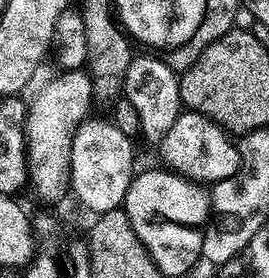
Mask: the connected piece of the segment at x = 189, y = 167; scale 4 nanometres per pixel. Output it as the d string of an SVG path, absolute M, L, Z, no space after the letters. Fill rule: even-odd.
M185 109L182 110L181 115L175 121L175 125L171 125L171 129L167 129L165 136L159 140L161 159L165 162L162 164L175 174L182 175L184 179L191 179L193 182L202 185L212 185L231 177L239 169L241 153L238 144L232 143L232 141L234 142L226 130L218 125L215 120L211 120L198 112Z

